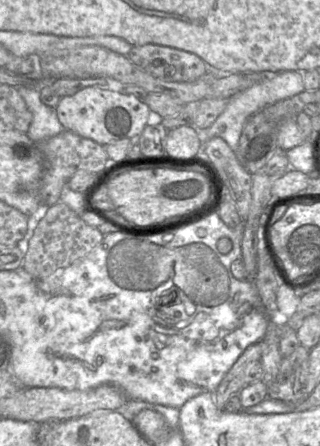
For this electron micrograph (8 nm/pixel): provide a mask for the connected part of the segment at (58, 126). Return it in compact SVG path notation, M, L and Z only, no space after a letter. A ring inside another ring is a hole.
M31 85L16 86L16 88L32 113L32 122L26 134L34 143L42 143L65 130L57 117L56 110L41 101L37 88Z

